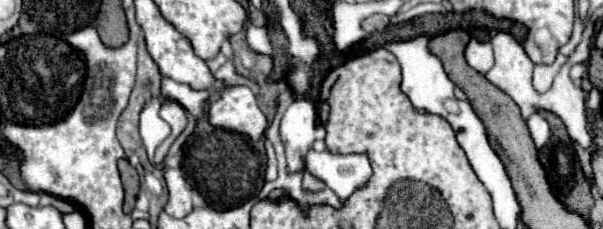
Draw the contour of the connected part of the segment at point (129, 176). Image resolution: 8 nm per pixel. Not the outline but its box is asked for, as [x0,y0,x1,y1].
[118,159,140,213]

